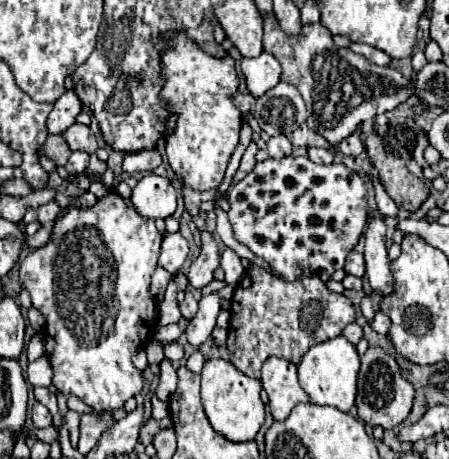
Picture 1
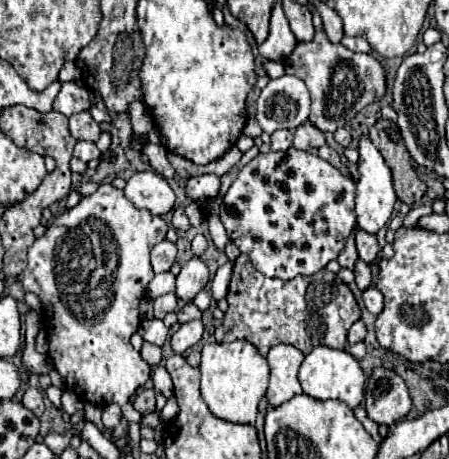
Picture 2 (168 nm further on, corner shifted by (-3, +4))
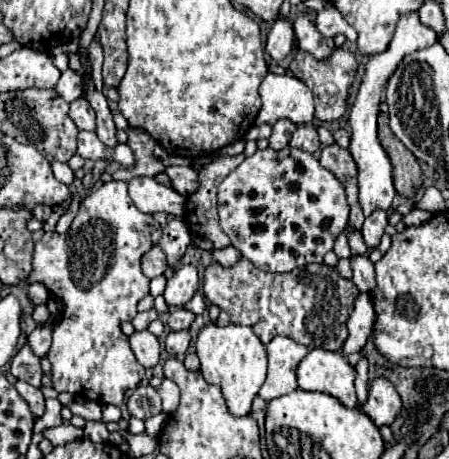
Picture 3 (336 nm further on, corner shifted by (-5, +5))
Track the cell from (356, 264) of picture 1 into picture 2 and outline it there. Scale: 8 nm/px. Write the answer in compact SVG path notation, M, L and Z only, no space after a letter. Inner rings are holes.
M359 230L357 236L355 236L355 246L357 246L357 254L363 262L371 264L375 260L379 248L377 248L377 238L373 234Z

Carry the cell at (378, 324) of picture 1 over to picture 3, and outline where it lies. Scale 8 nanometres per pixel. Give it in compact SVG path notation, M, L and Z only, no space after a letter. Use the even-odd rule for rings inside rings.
M351 255L351 267L353 267L353 283L359 291L367 293L375 287L375 271L373 263L365 255Z

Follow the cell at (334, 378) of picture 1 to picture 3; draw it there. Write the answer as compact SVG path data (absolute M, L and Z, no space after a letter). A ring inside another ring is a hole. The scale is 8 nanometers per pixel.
M311 349L297 367L299 389L327 393L349 409L357 407L353 379L355 369L339 351Z

